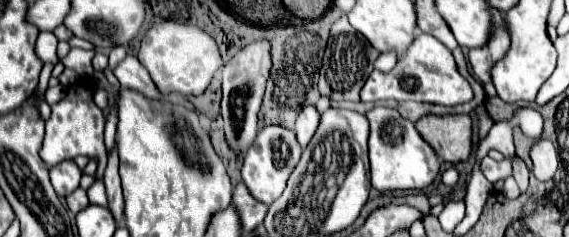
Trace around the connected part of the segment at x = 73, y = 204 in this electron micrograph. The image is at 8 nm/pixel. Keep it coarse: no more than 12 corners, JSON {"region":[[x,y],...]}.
{"region":[[76,188],[66,196],[70,212],[78,214],[88,202],[86,192]]}

